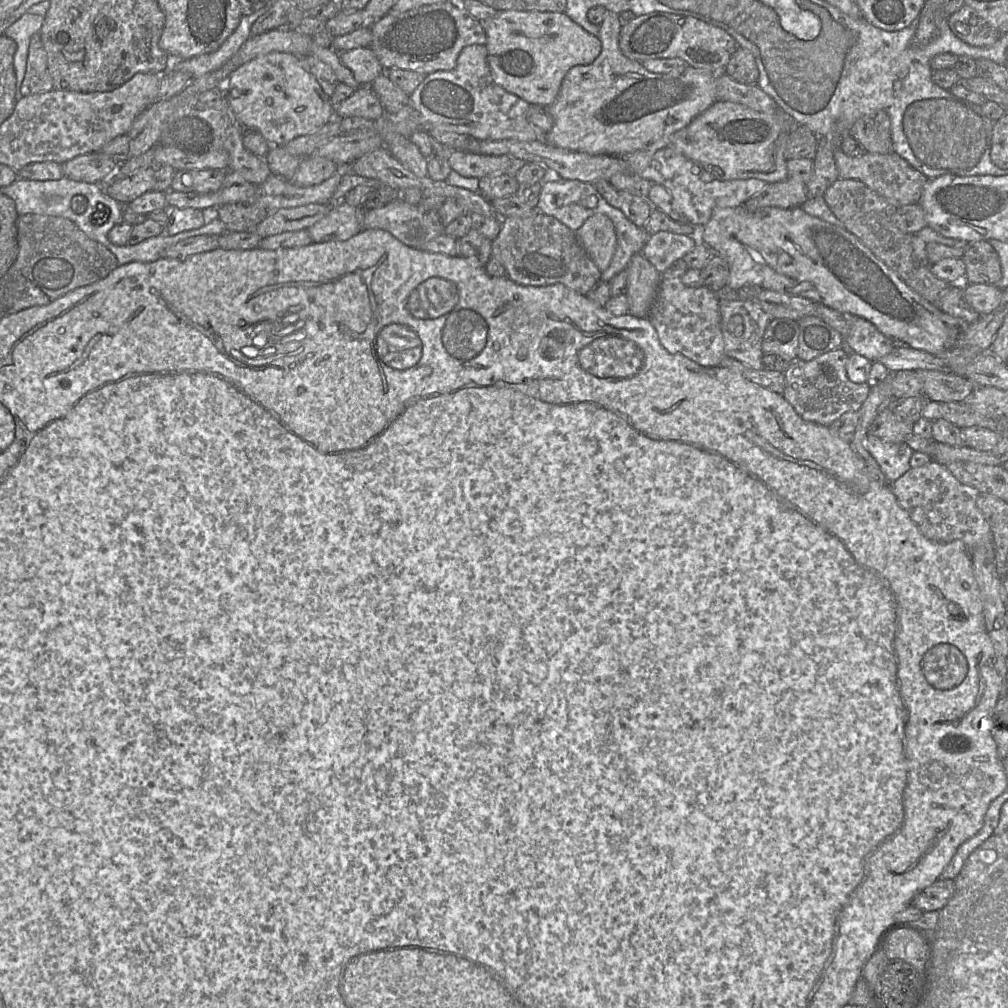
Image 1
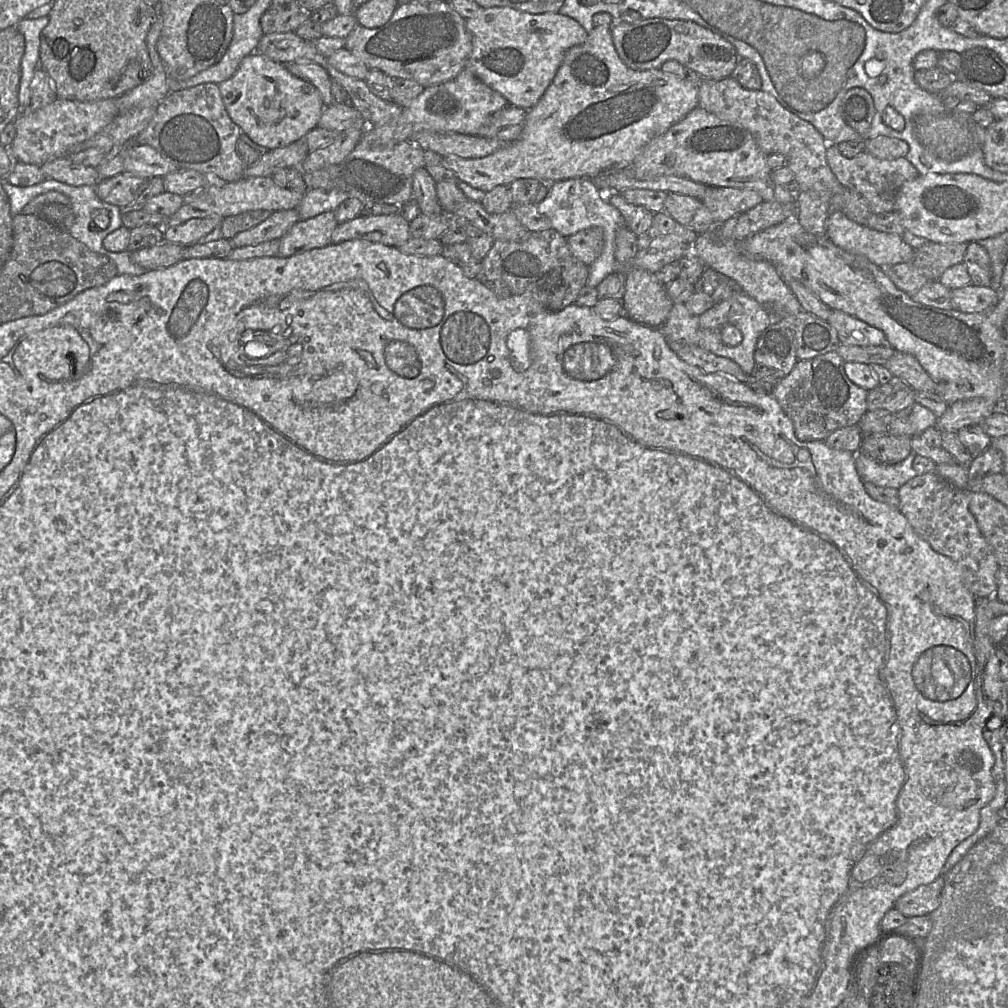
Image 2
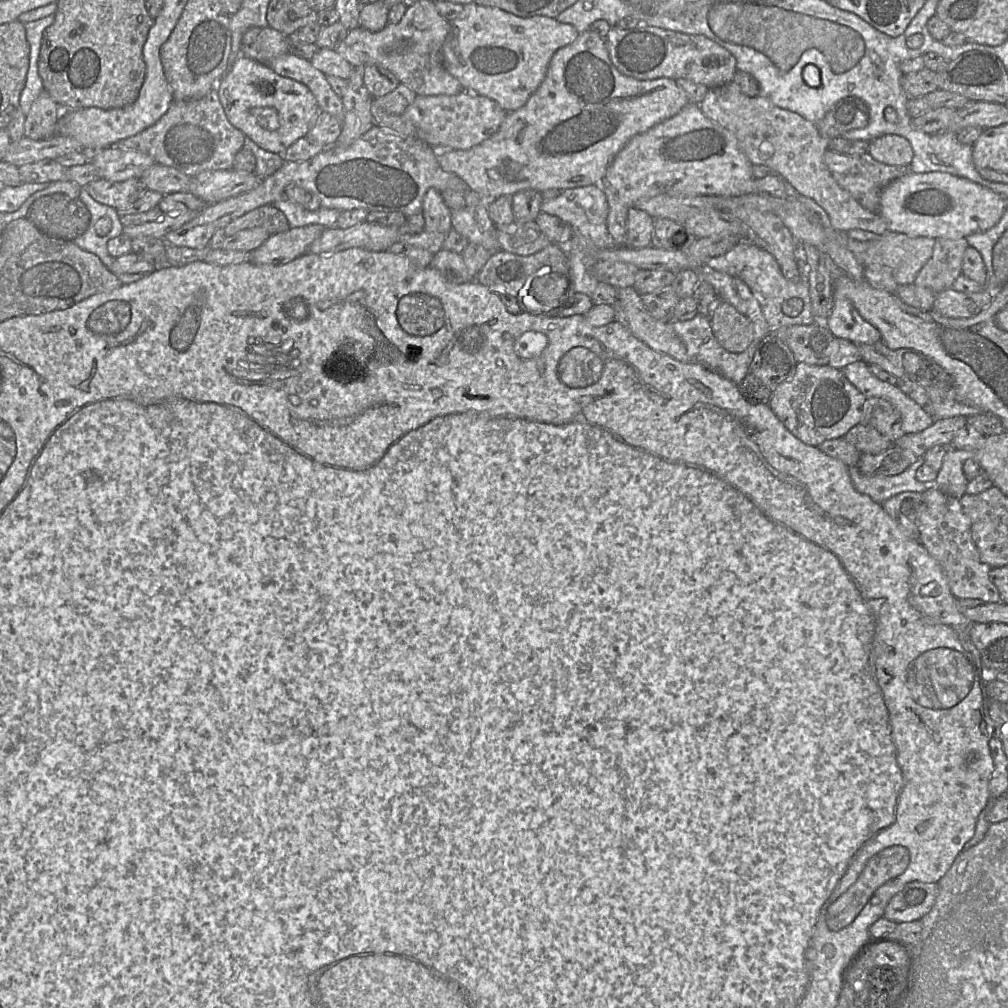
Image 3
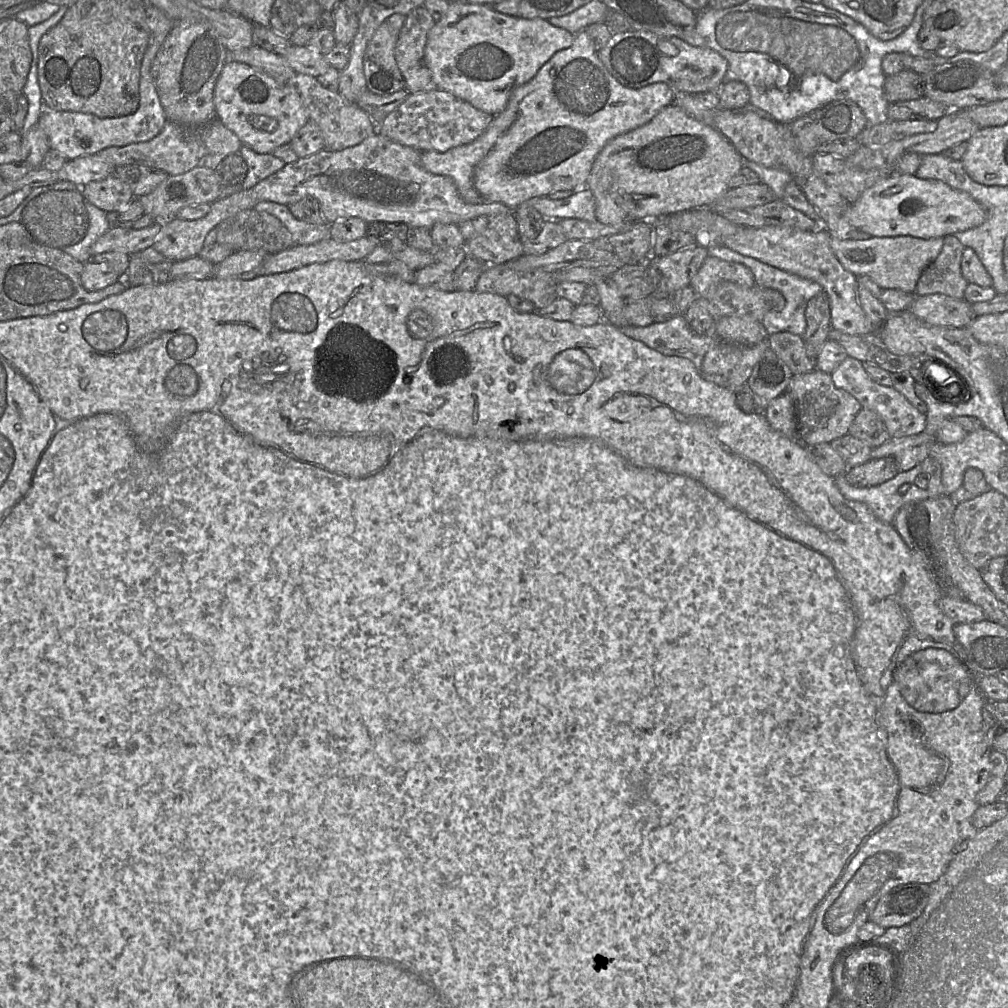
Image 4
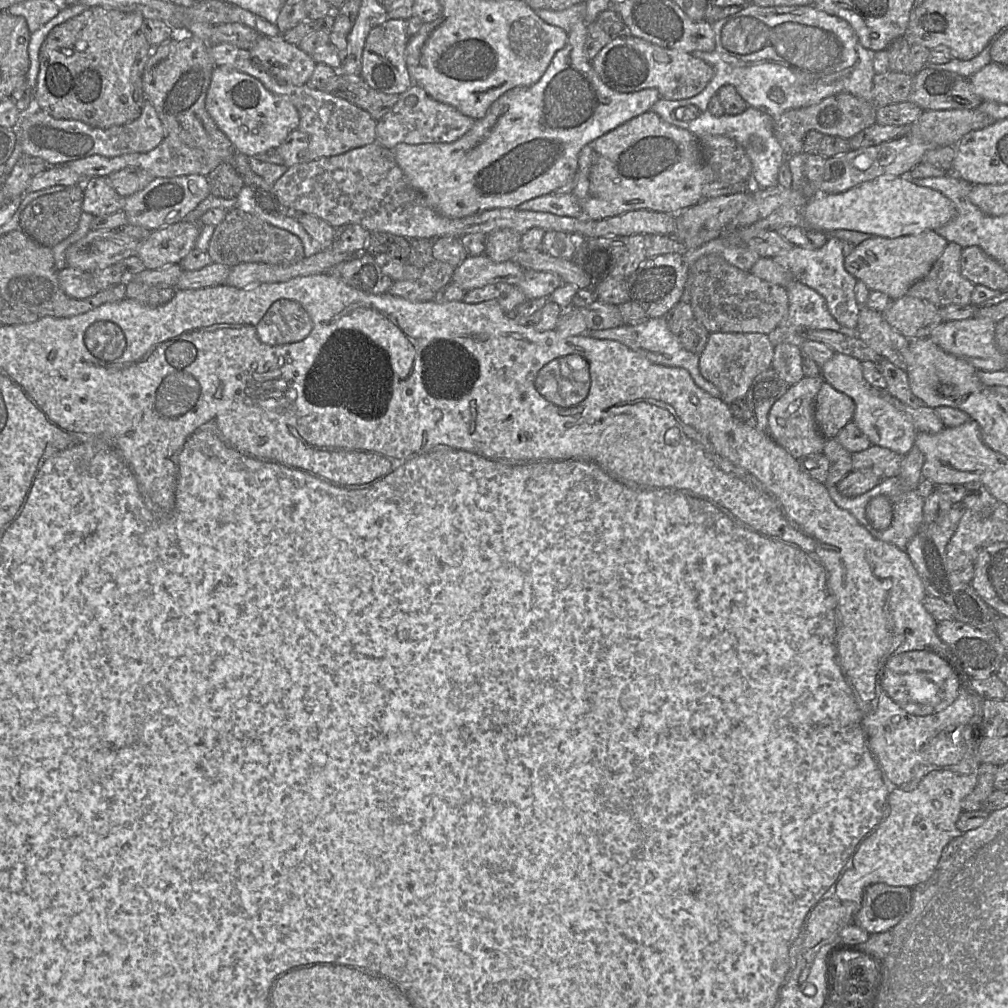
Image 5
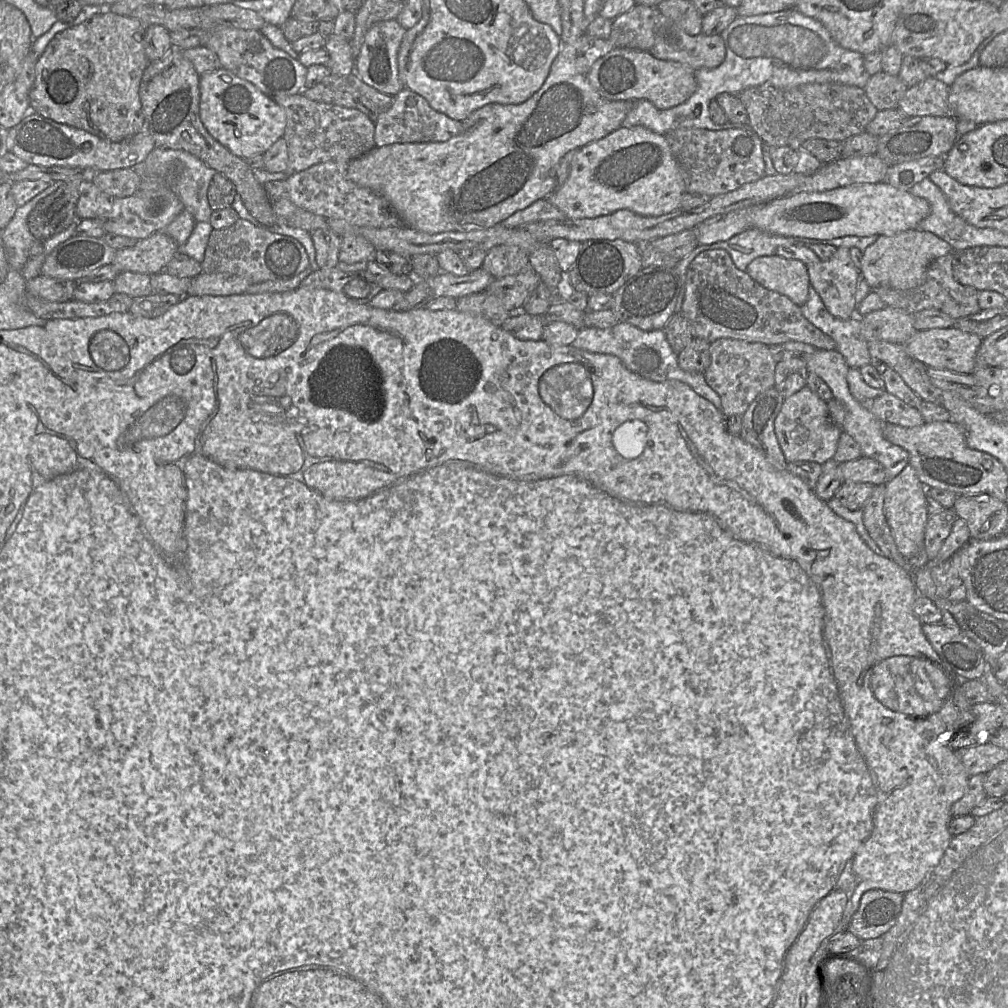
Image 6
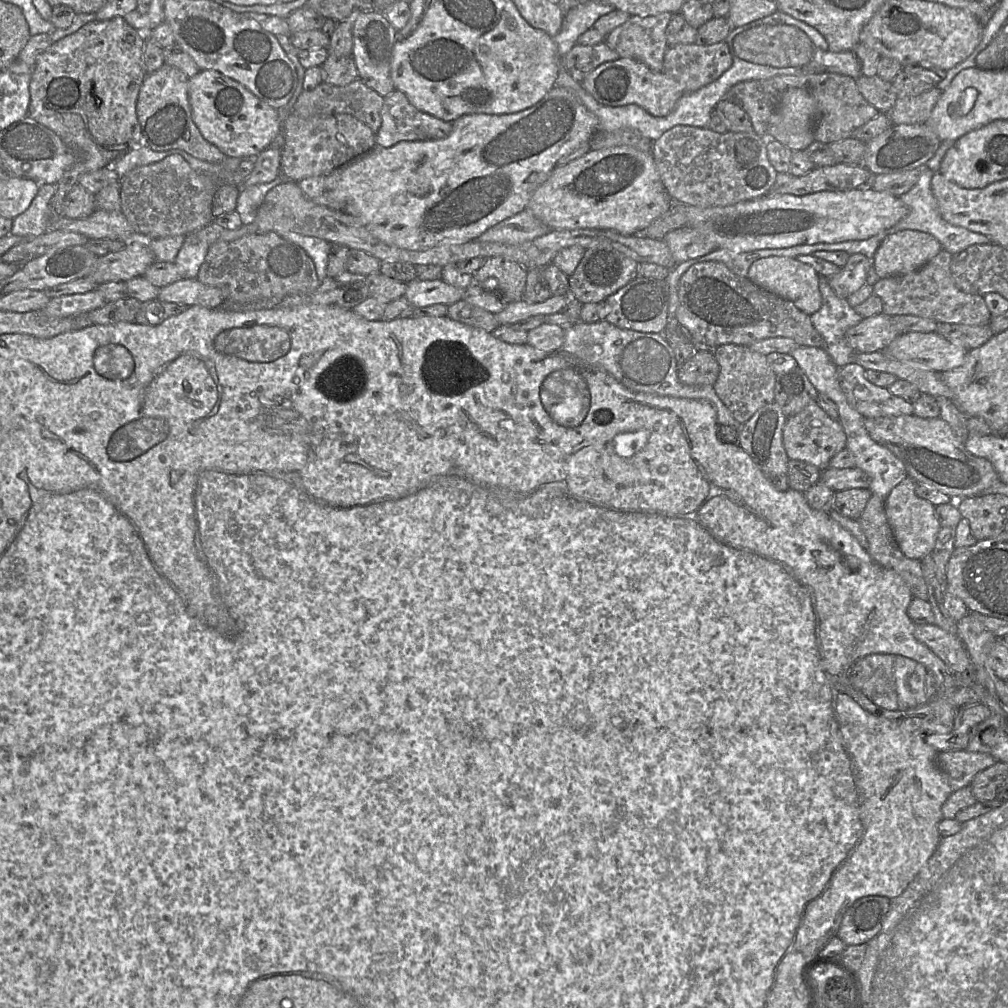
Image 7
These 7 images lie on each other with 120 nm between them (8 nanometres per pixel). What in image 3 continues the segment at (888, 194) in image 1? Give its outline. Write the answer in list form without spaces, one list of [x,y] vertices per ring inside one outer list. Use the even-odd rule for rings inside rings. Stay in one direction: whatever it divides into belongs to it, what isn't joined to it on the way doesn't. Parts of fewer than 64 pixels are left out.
[[[832,150],[824,153],[824,162],[837,183],[845,189],[864,209],[878,213],[880,195],[891,182],[909,174],[910,166],[890,166],[876,161],[869,153],[844,155]]]

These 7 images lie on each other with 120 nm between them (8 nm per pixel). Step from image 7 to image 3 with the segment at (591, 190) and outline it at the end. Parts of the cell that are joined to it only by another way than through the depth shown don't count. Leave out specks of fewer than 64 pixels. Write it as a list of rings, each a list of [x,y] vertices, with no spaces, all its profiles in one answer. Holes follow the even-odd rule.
[[[689,102],[673,117],[634,136],[607,168],[601,187],[609,206],[606,224],[612,246],[624,246],[628,210],[639,199],[657,195],[693,198],[755,194],[758,191],[752,166],[736,137],[708,119],[699,105]]]

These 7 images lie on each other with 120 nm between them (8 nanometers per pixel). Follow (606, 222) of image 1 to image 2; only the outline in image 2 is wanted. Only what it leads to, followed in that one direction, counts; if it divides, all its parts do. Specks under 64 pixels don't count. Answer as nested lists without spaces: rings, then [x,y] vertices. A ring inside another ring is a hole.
[[[591,227],[567,237],[567,242],[572,254],[589,266],[602,252],[604,235],[600,227]]]

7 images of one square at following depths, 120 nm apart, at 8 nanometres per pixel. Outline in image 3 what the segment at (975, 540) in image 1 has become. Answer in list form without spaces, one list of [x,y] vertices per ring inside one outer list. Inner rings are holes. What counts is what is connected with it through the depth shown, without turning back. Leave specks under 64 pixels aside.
[[[929,486],[922,493],[922,498],[924,510],[920,515],[919,541],[941,566],[953,596],[957,599],[1001,602],[999,591],[989,578],[992,568],[980,558],[972,538],[970,519],[964,513],[959,499],[943,493],[935,486]]]

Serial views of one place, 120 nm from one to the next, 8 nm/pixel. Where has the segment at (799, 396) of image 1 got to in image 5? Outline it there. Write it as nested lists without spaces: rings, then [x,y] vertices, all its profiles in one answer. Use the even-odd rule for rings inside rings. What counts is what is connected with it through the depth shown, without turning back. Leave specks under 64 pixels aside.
[[[824,381],[815,399],[815,420],[822,436],[826,440],[835,438],[852,421],[855,408],[848,395]]]

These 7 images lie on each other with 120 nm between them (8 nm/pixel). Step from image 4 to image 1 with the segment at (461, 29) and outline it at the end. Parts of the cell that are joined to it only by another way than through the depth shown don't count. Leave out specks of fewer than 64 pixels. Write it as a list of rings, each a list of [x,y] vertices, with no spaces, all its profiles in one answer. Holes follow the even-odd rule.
[[[504,10],[499,11],[495,16],[481,21],[481,25],[486,34],[486,49],[487,49],[487,63],[490,68],[491,75],[494,81],[505,89],[507,92],[518,96],[529,104],[550,106],[557,98],[560,87],[566,73],[574,66],[591,64],[601,52],[601,41],[597,36],[594,36],[584,30],[581,26],[575,23],[565,12],[539,12],[539,11],[515,11]]]

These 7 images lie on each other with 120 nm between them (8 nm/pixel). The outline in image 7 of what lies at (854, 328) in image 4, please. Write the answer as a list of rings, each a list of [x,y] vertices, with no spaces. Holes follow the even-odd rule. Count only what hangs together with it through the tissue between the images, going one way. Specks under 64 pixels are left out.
[[[851,254],[838,273],[826,278],[835,294],[839,298],[847,299],[866,283],[870,265],[871,260],[863,254]]]

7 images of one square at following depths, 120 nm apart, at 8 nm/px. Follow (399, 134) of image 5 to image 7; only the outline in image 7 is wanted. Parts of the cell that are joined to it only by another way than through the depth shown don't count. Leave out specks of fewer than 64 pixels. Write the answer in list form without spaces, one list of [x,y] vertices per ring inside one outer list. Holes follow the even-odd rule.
[[[396,89],[384,97],[380,116],[376,145],[385,148],[400,141],[443,139],[451,133],[453,126],[452,122],[418,110],[403,92]]]

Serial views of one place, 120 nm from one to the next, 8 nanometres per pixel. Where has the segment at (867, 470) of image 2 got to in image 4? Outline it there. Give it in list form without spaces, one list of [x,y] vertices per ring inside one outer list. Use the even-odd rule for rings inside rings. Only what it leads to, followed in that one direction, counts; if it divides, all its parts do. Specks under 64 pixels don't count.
[[[921,464],[872,487],[850,485],[846,481],[845,473],[837,475],[834,481],[845,498],[864,503],[877,519],[892,524],[895,515],[903,506],[929,498],[929,492],[915,483],[916,477],[923,472]]]

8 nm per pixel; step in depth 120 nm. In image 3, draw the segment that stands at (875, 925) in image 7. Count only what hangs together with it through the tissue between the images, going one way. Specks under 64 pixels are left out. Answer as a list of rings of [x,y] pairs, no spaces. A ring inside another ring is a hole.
[[[908,883],[889,900],[883,916],[896,923],[920,920],[931,910],[937,894],[938,883]]]

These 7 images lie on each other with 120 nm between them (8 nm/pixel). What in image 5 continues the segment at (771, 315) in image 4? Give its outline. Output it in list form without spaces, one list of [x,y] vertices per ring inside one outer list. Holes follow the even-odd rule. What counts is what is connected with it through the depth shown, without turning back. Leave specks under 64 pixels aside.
[[[794,279],[785,287],[789,310],[778,327],[767,336],[773,346],[779,343],[800,345],[806,339],[804,331],[833,330],[850,337],[858,337],[857,328],[840,325],[828,311],[826,301],[818,292]]]

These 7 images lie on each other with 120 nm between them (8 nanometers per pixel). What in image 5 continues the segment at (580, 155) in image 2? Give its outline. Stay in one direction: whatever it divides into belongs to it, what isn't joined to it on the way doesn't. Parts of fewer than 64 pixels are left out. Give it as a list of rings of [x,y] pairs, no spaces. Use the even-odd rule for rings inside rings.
[[[584,20],[574,23],[568,33],[566,45],[556,52],[540,80],[532,86],[515,87],[505,92],[492,103],[486,115],[482,119],[475,120],[473,127],[458,140],[452,143],[425,143],[417,145],[399,143],[391,149],[397,164],[402,169],[409,184],[423,195],[428,206],[445,217],[464,218],[495,208],[516,208],[518,205],[531,199],[552,194],[556,189],[565,185],[572,177],[576,176],[579,153],[584,146],[627,121],[651,110],[651,107],[661,99],[657,89],[648,88],[632,93],[621,93],[609,88],[600,79],[594,71],[591,61],[588,60],[585,54],[586,34],[587,24]]]

